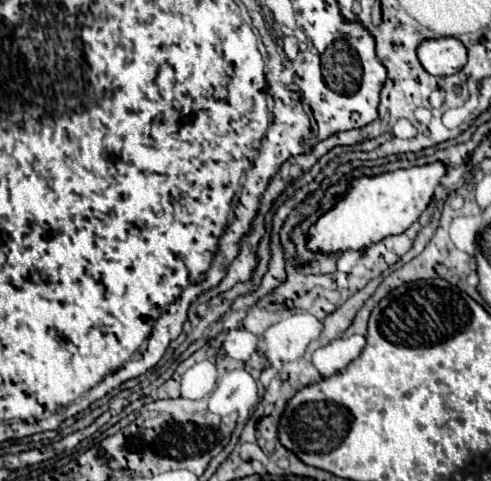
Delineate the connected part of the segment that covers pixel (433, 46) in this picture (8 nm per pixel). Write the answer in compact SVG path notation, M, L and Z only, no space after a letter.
M455 37L423 41L417 49L419 61L431 75L453 75L467 63L467 49Z

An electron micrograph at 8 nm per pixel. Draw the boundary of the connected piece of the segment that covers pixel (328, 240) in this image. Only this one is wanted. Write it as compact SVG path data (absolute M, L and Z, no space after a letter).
M431 163L423 167L399 169L393 173L383 173L377 177L353 179L349 191L343 199L311 227L311 237L307 247L311 251L349 251L365 249L389 235L403 233L417 217L427 209L433 199L433 191L439 185L441 177L447 173L443 163Z

